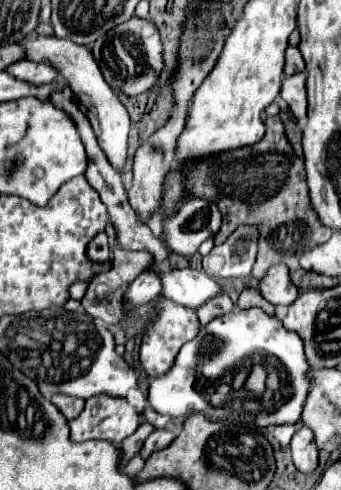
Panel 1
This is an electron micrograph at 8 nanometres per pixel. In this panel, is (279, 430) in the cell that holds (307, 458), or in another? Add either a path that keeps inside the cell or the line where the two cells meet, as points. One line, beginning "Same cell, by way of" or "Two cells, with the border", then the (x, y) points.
Two cells, with the border (288, 448), (290, 441), (292, 440), (292, 437), (296, 434), (296, 431), (299, 429), (300, 425)

